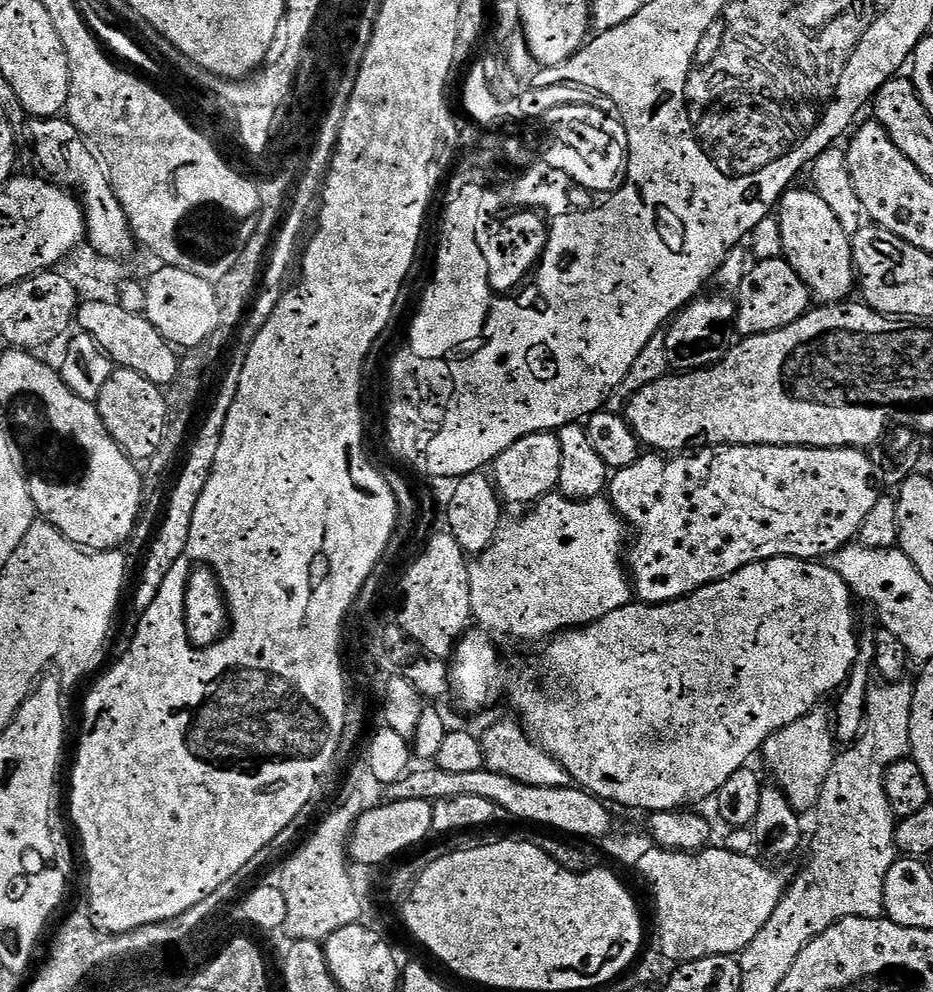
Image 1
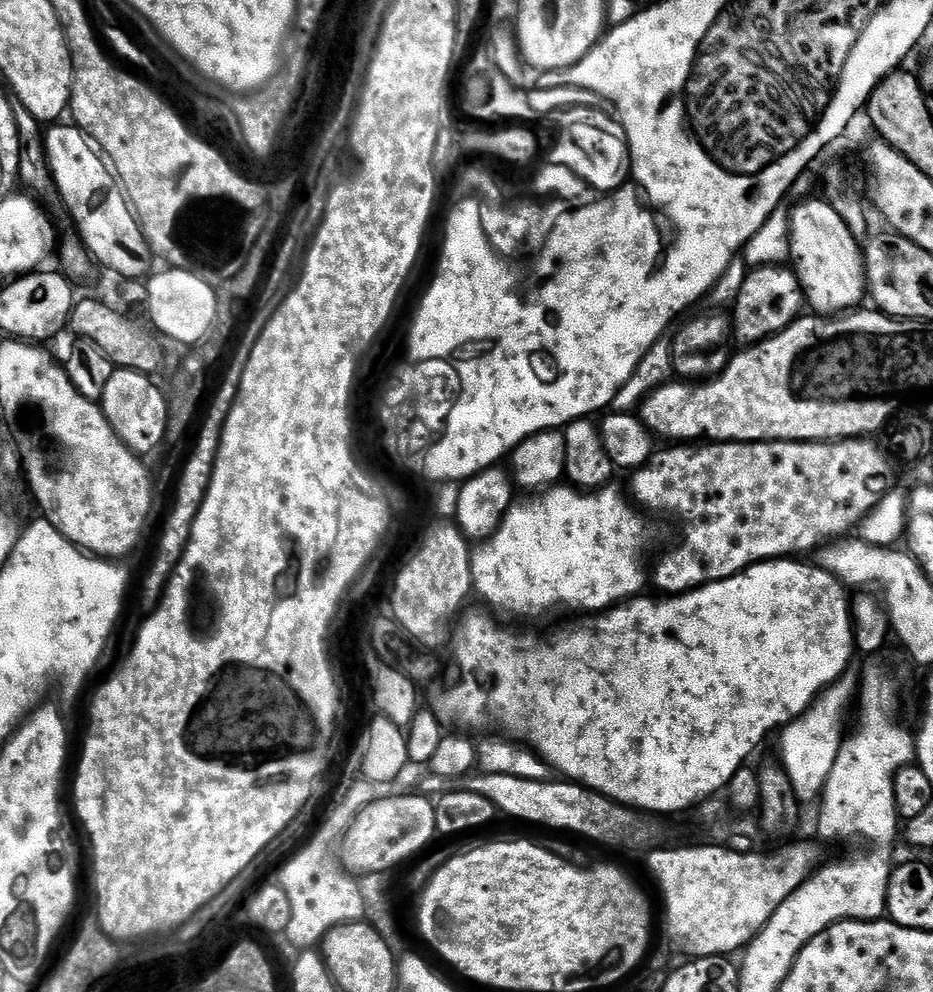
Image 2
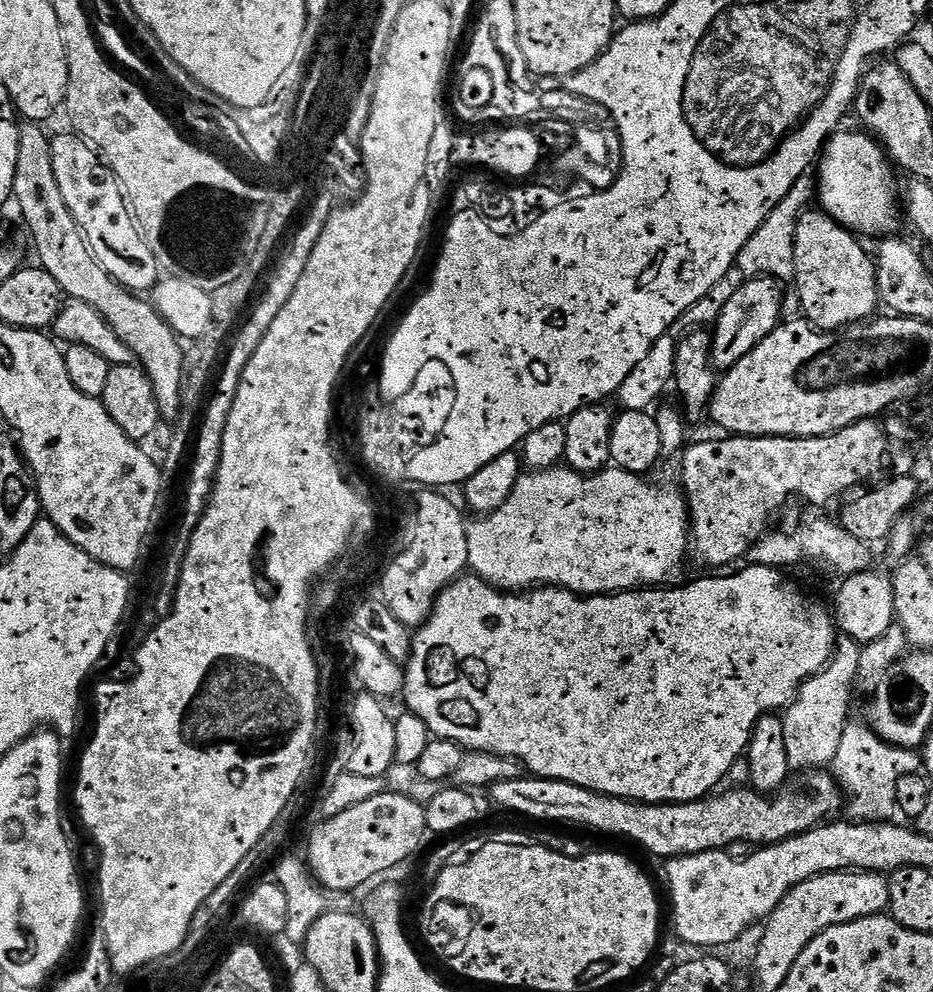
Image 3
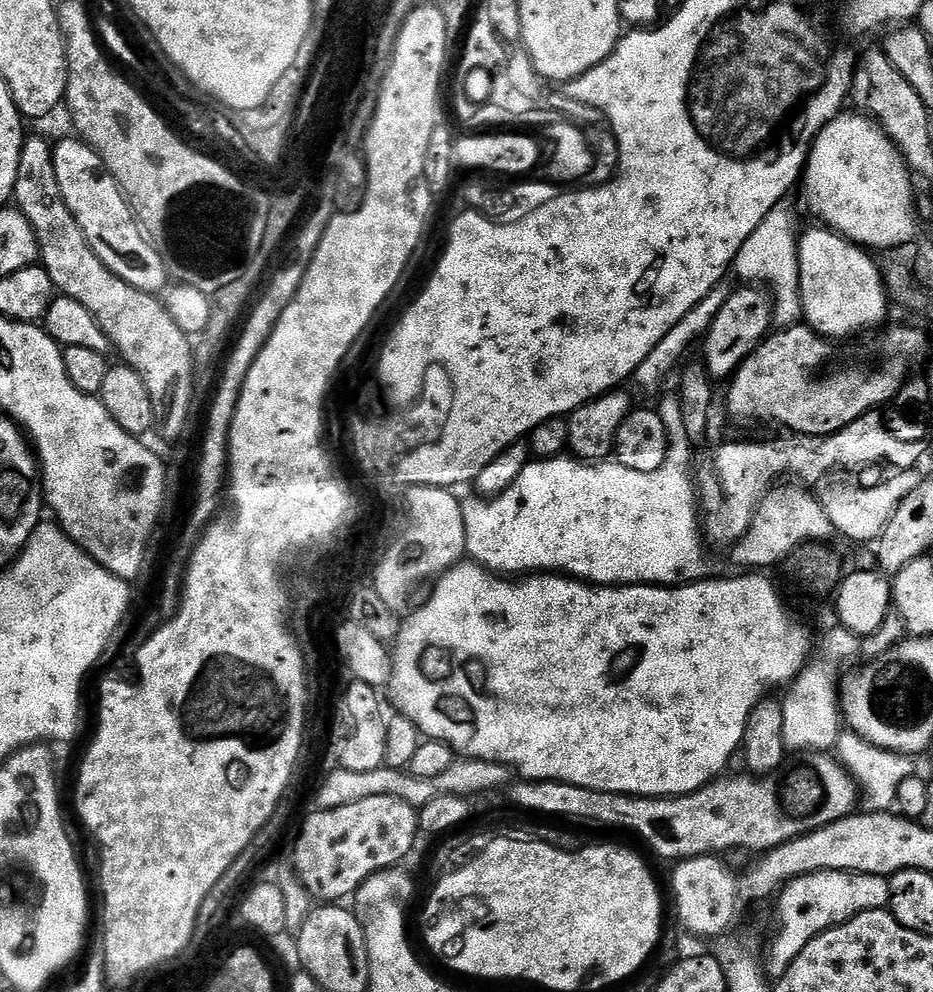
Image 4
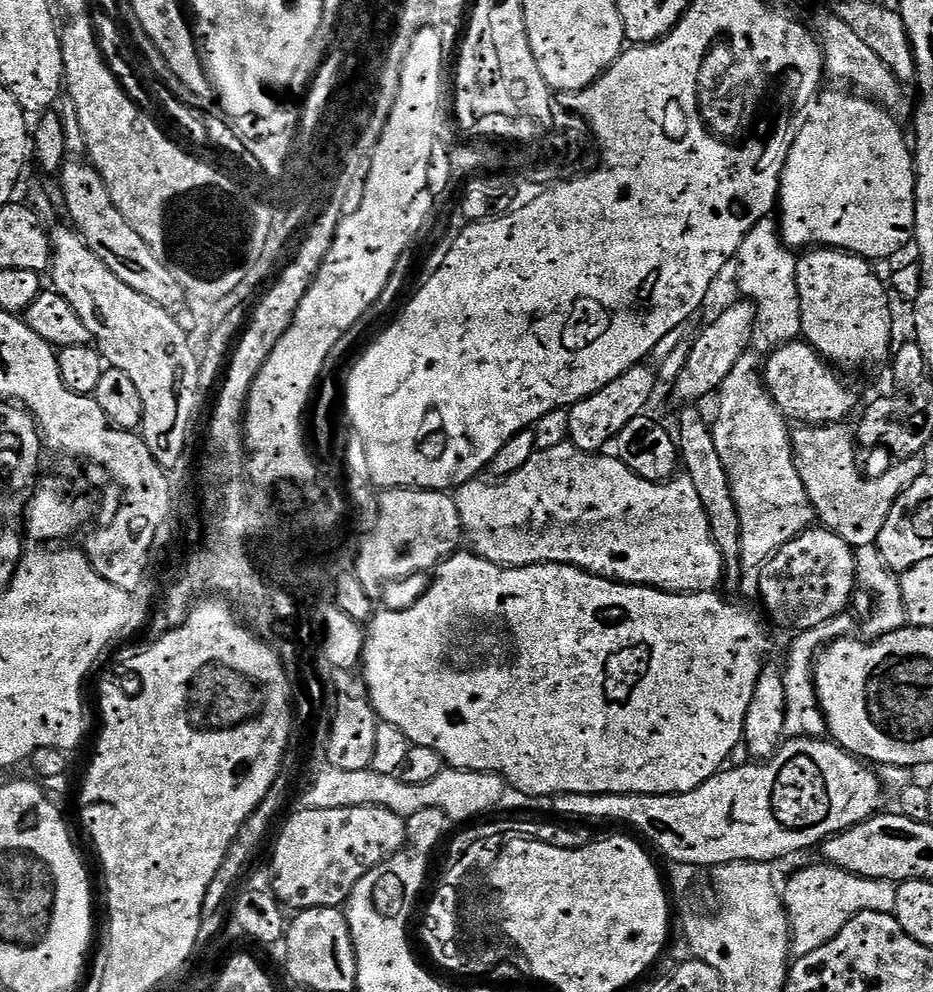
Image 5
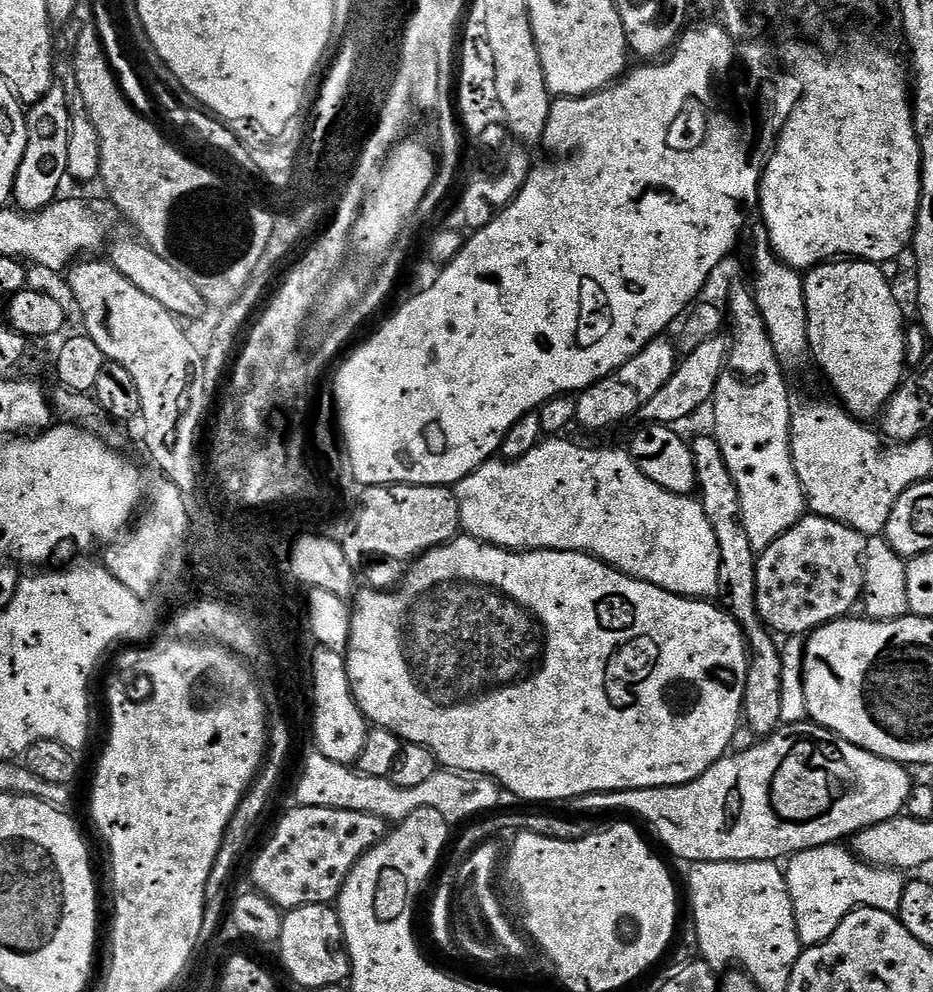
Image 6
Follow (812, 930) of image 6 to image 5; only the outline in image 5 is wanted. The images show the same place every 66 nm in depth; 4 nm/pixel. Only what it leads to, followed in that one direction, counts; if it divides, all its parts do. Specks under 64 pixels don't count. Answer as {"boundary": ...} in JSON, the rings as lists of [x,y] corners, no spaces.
{"boundary":[[[827,862],[812,864],[809,868],[804,868],[801,872],[796,872],[788,880],[788,885],[782,888],[782,897],[785,910],[788,912],[789,930],[791,932],[791,955],[793,957],[810,954],[810,950],[818,950],[830,938],[834,938],[862,911],[880,911],[892,913],[894,910],[894,894],[896,884],[890,880],[871,880],[865,876],[856,876],[853,872],[843,872]]]}

